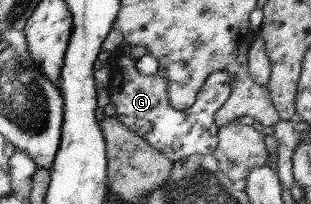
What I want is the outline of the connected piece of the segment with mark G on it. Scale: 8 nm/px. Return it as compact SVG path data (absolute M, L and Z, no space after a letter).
M129 45L117 48L113 52L111 62L105 69L105 83L110 96L110 101L115 105L117 119L121 120L133 133L140 135L149 145L163 152L172 162L185 159L190 155L207 155L216 151L217 145L217 125L216 116L219 109L227 103L232 95L232 89L236 85L236 77L229 72L217 70L209 76L205 87L197 94L197 101L189 109L177 110L169 103L167 77L160 77L157 74L146 76L135 68L136 61L129 58Z

